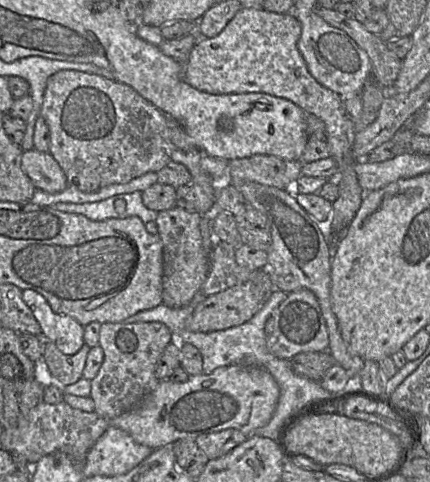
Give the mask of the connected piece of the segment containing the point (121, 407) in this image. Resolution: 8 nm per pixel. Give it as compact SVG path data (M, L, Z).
M160 322L101 324L99 345L104 351L104 361L91 380L90 394L95 403L95 412L112 421L138 407L160 383L155 376L156 365L166 346L173 340L172 331Z

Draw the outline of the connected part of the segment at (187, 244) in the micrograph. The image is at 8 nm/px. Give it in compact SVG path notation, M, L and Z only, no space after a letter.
M174 206L171 209L160 211L155 220L158 227L158 235L163 244L163 276L162 276L162 303L170 308L187 306L200 291L209 272L209 252L203 246L199 224L201 215L190 212L181 207Z

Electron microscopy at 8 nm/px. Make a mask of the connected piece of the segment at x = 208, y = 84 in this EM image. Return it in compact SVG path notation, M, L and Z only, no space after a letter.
M262 5L261 7L241 7L217 36L199 38L183 66L183 79L197 90L210 94L262 92L282 97L298 105L304 112L316 115L324 122L330 156L335 159L339 167L339 174L335 178L339 187L339 196L332 203L332 214L326 224L326 241L333 252L334 243L339 242L339 238L355 217L366 192L361 188L355 172L358 162L352 150L356 135L355 125L346 114L341 95L321 85L308 71L306 62L298 49L301 29L300 22L292 13L268 12L262 8Z

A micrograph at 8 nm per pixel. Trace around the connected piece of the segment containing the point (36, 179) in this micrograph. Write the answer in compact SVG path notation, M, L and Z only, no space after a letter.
M36 149L23 151L21 166L36 189L54 194L67 188L67 178L49 152Z

